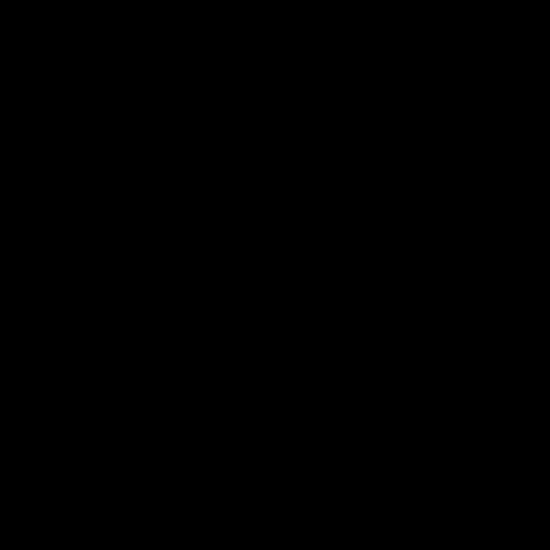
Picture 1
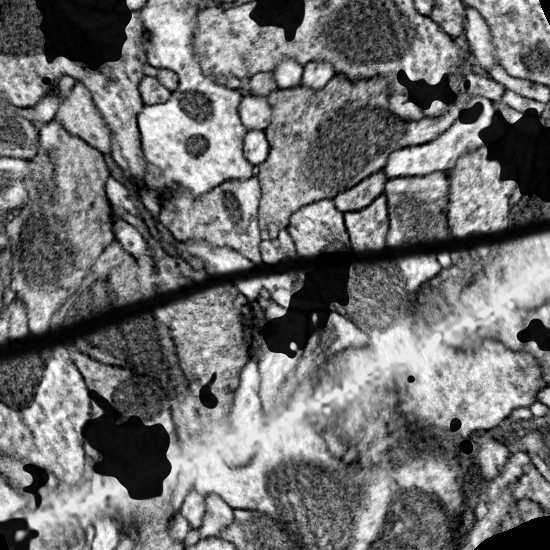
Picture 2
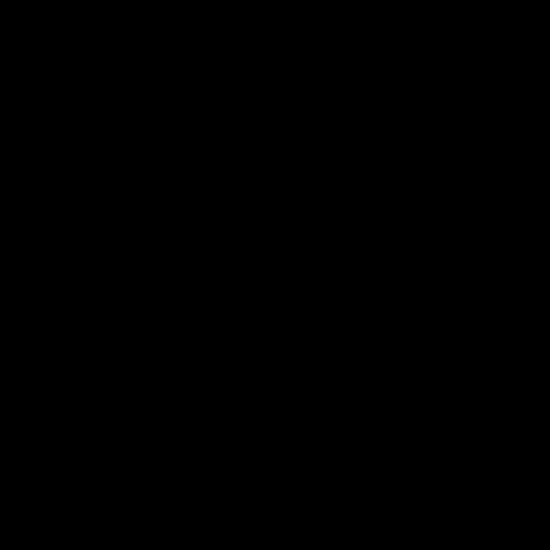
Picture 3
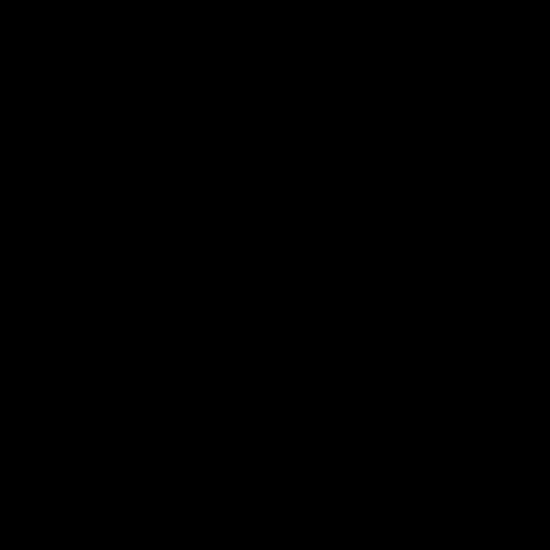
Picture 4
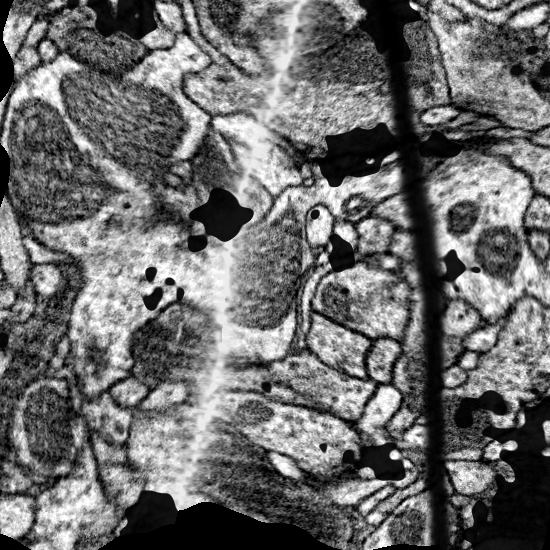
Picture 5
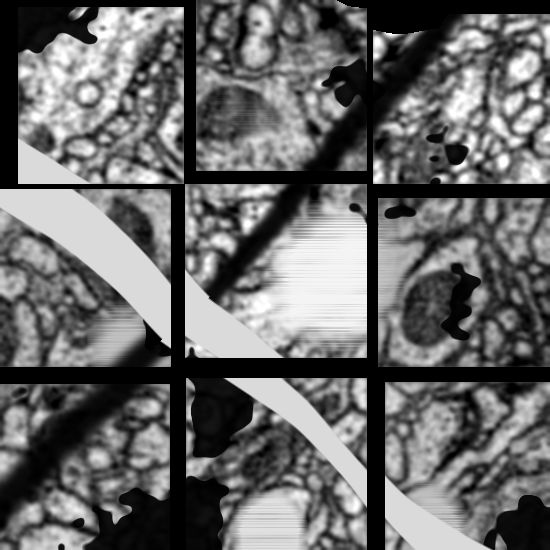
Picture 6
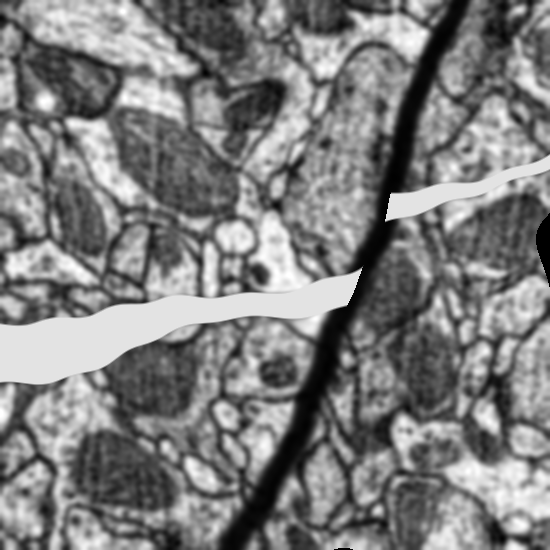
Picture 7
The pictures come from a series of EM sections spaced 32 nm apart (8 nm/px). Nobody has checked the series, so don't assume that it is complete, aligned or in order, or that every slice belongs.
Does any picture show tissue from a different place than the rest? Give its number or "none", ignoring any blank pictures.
6

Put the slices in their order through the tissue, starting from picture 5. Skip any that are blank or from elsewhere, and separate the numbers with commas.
5, 2, 7

